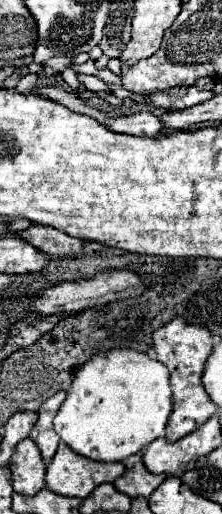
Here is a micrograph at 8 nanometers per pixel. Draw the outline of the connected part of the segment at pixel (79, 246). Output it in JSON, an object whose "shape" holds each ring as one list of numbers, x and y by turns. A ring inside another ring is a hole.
{"shape":[[29,226,27,230,19,232,27,242,31,242,35,248,49,256,79,256,83,252,85,240,77,240,71,236,65,236,65,232,57,232,57,228,43,228,43,226]]}

